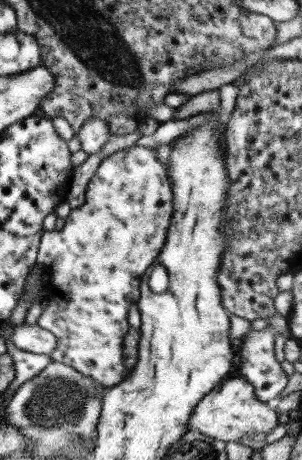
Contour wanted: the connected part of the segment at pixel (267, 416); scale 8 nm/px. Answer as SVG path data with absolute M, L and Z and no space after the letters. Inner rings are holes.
M227 376L218 383L198 404L190 415L189 430L196 430L206 436L215 437L222 442L247 442L252 434L259 438L266 436L278 422L277 411L270 409L268 403L255 397L254 386L243 377Z

